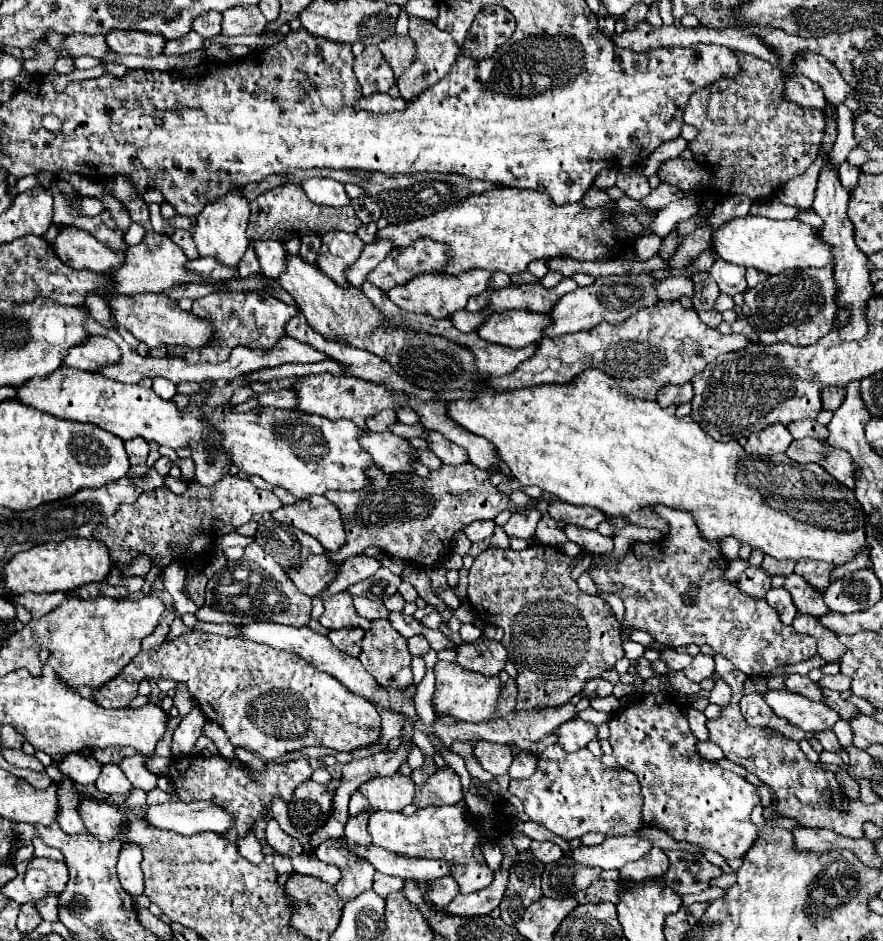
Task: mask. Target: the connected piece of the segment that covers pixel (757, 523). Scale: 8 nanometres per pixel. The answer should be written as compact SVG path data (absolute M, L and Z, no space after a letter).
M600 369L584 371L572 383L534 385L512 391L494 391L478 375L474 391L474 399L448 401L448 417L466 431L494 443L500 459L504 459L520 485L536 485L564 503L598 507L608 517L624 515L630 523L660 533L666 533L668 525L652 507L668 505L692 513L706 539L732 535L774 559L820 559L840 567L854 559L858 549L866 547L864 511L854 491L828 483L834 479L818 463L796 463L786 453L772 457L748 455L736 441L714 441L690 417L676 419L676 407L662 409L656 401L630 397Z

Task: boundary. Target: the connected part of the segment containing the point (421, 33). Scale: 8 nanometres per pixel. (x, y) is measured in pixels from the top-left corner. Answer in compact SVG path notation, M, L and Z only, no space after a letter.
M408 15L408 19L410 19L410 39L416 43L416 59L404 71L404 75L396 81L396 85L400 89L400 97L406 101L420 95L422 91L426 91L428 87L432 87L440 79L444 79L448 75L448 69L452 67L458 51L460 51L456 41L452 39L452 35L446 31L440 31L432 21L426 21L426 19L414 17L414 15Z

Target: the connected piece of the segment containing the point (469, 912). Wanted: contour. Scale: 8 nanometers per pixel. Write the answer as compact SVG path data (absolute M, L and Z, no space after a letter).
M504 867L500 873L496 873L494 881L486 889L480 889L476 893L468 893L468 895L458 895L442 911L448 915L460 915L460 917L490 915L490 911L500 905L506 885L508 885L508 869Z

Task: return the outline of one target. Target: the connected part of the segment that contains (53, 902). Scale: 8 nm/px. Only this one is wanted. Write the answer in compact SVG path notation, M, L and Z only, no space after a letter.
M46 895L46 899L36 903L36 907L46 921L58 921L58 895Z

